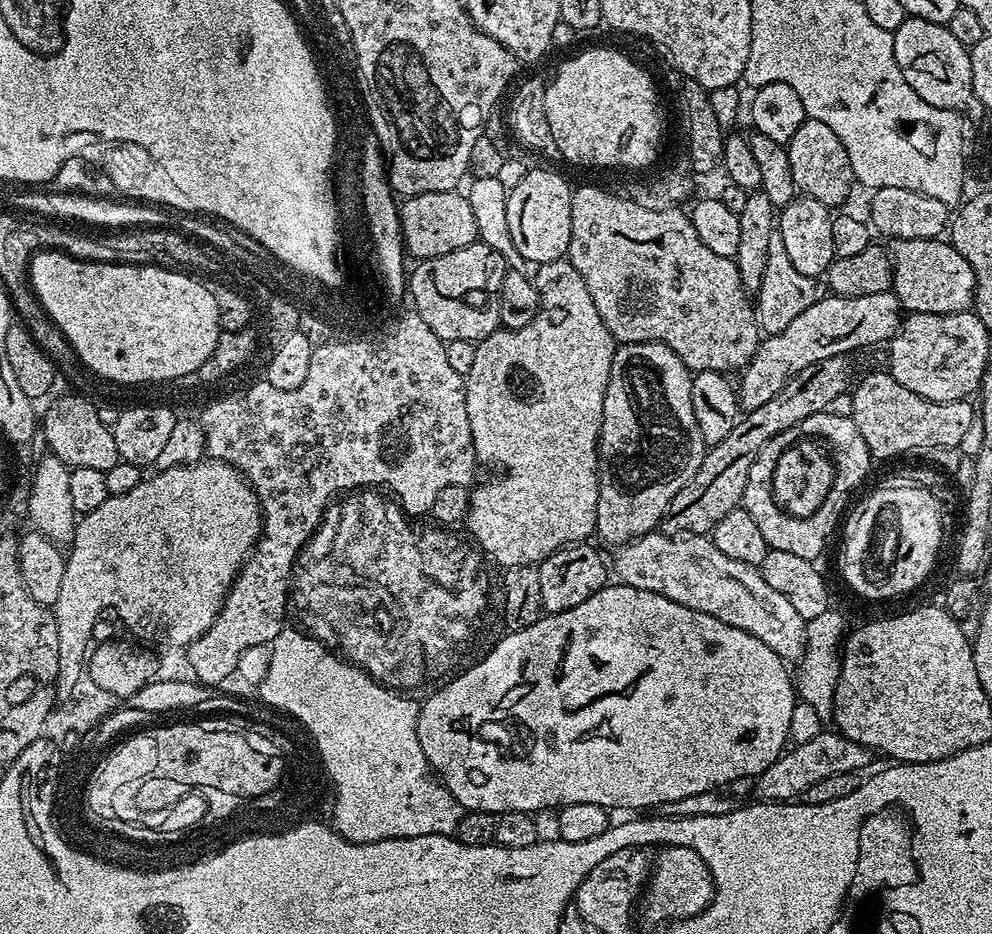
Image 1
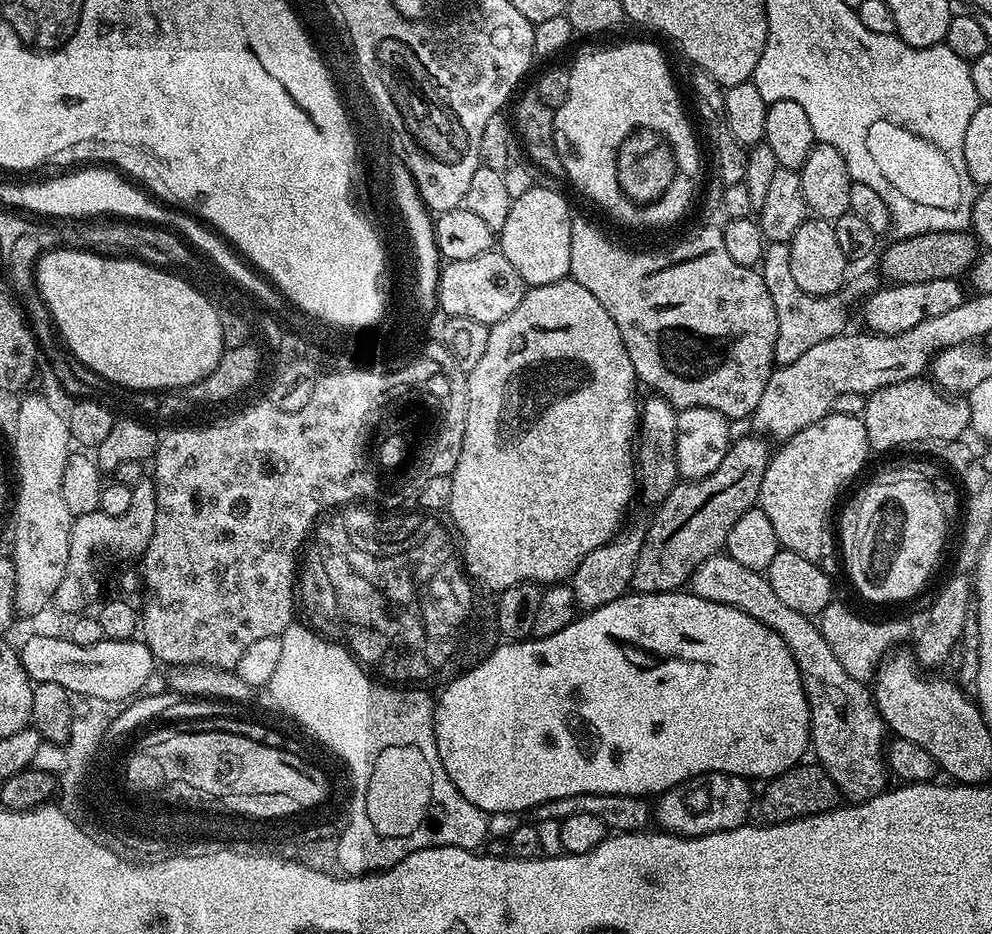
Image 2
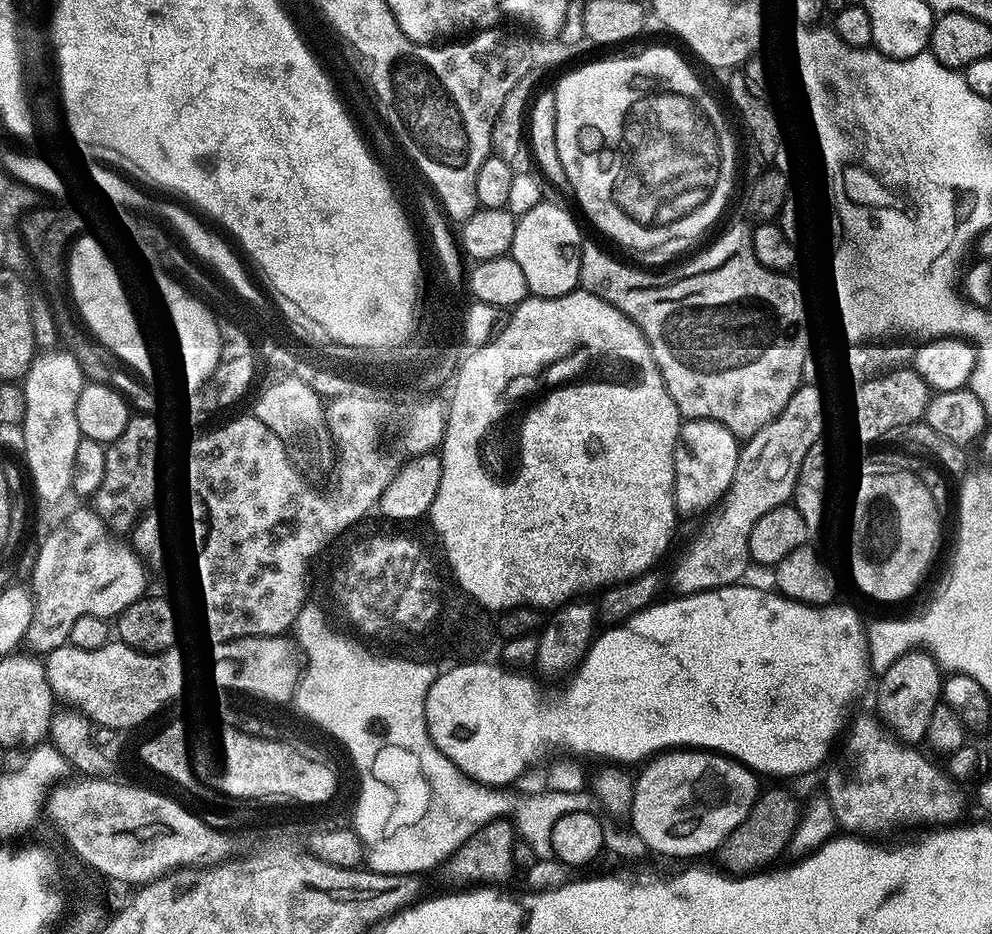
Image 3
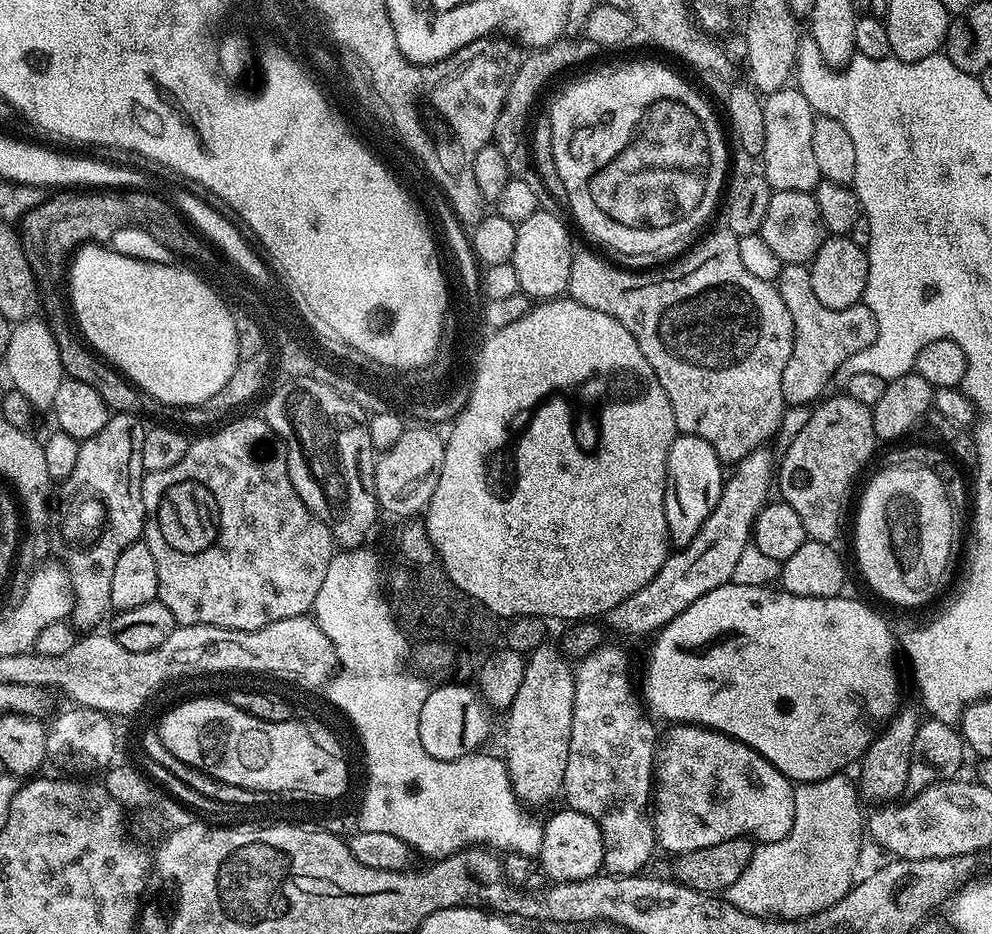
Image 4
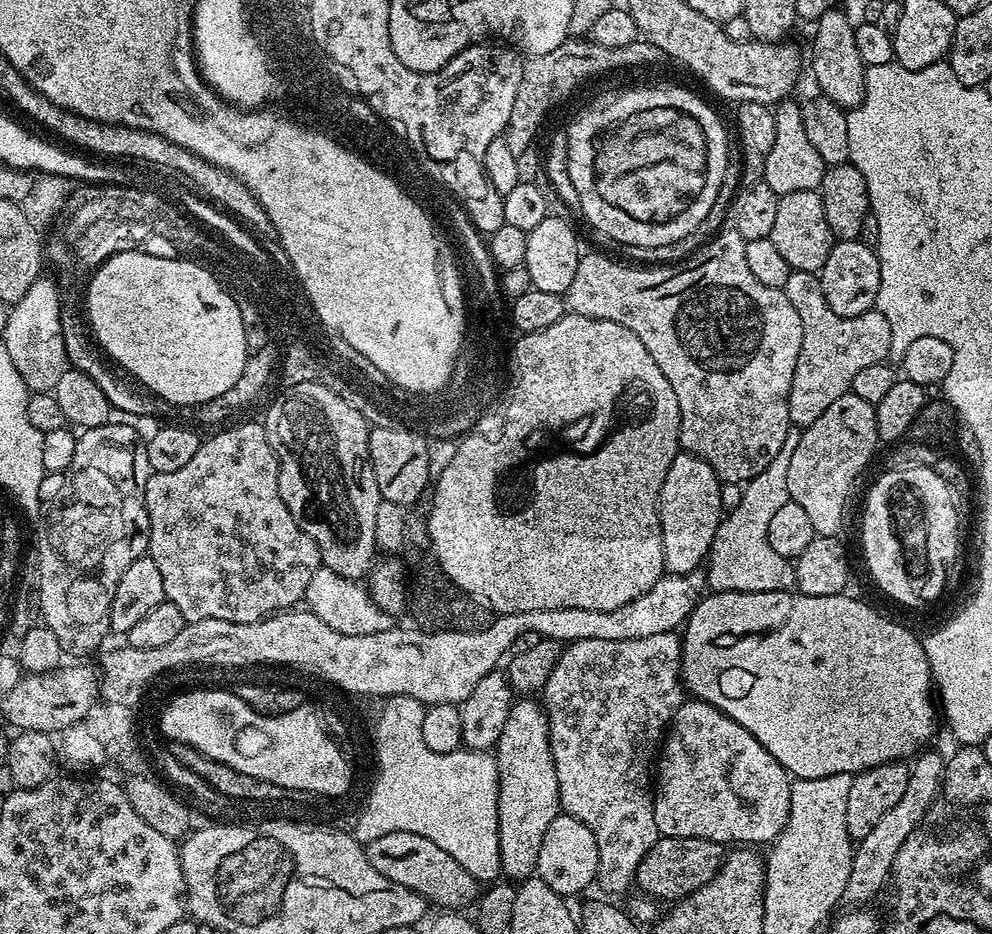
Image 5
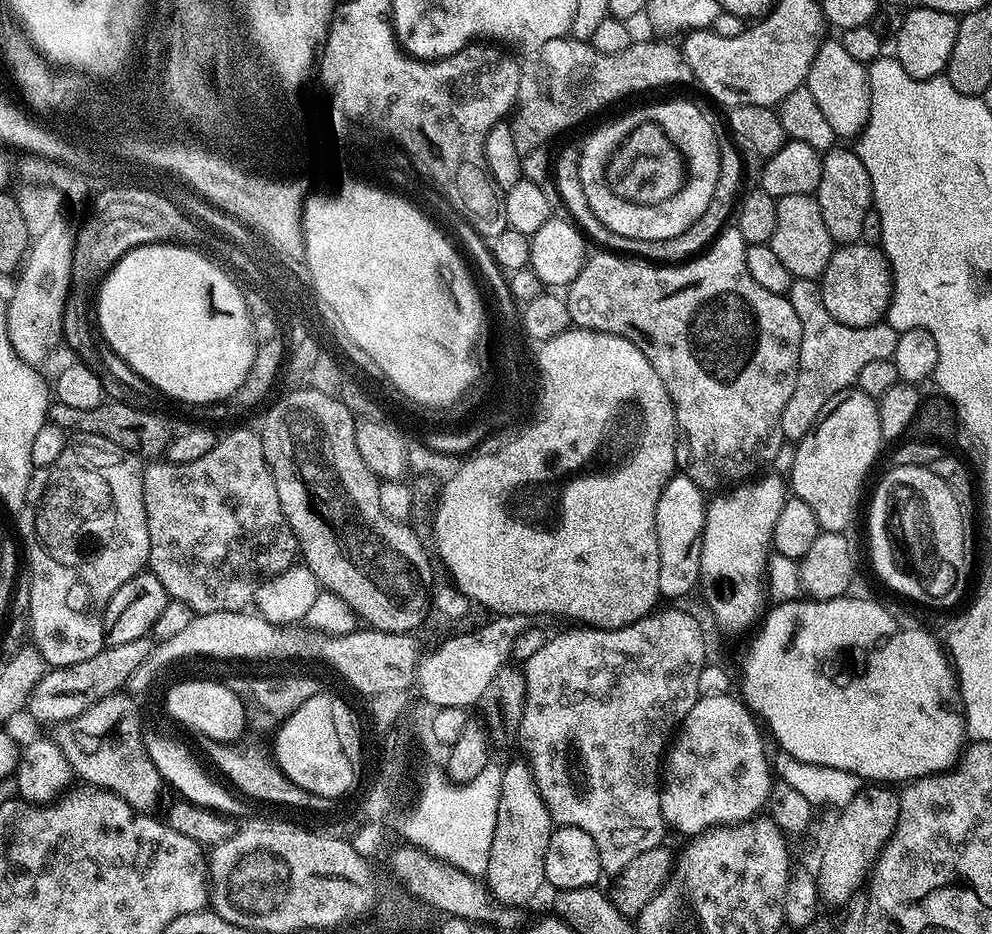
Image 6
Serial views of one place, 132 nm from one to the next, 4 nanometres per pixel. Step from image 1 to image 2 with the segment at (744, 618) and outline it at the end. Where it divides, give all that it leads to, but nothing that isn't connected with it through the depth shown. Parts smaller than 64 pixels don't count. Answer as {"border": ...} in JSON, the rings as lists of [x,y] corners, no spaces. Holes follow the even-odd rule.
{"border":[[[727,554],[709,557],[694,572],[690,581],[690,590],[696,596],[716,601],[719,604],[732,605],[751,617],[758,618],[764,625],[770,626],[786,642],[791,656],[795,660],[797,673],[802,687],[802,696],[808,699],[808,712],[812,715],[812,748],[816,751],[815,759],[824,768],[826,774],[836,783],[839,795],[848,802],[859,802],[874,798],[879,792],[889,787],[890,768],[886,763],[886,725],[876,708],[876,701],[865,681],[858,680],[841,666],[836,655],[832,653],[828,642],[824,640],[819,625],[809,616],[791,610],[786,602],[774,593],[767,577],[763,573],[739,565]]]}

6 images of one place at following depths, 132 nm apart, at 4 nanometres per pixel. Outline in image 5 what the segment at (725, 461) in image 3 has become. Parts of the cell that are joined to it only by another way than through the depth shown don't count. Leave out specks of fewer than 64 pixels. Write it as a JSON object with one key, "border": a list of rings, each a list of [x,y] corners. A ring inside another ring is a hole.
{"border":[[[691,454],[676,456],[660,491],[660,529],[667,575],[685,576],[707,561],[722,519],[720,488],[722,481],[705,460]]]}

